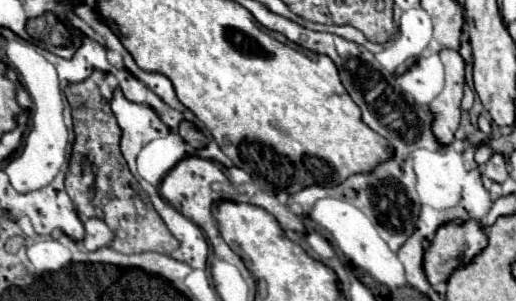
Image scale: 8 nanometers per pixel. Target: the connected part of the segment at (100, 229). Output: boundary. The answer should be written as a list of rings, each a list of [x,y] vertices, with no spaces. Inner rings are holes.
[[[97,217],[85,221],[85,239],[81,241],[85,249],[95,251],[99,247],[109,245],[111,239],[113,239],[113,231],[105,225],[105,221],[101,221]]]

